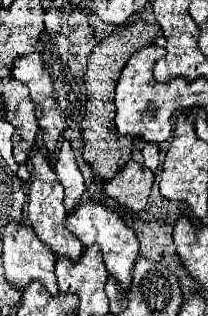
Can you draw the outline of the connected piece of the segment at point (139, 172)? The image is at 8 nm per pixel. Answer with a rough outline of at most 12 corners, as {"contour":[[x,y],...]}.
{"contour":[[136,138],[132,158],[104,192],[136,212],[150,196],[152,170]]}

